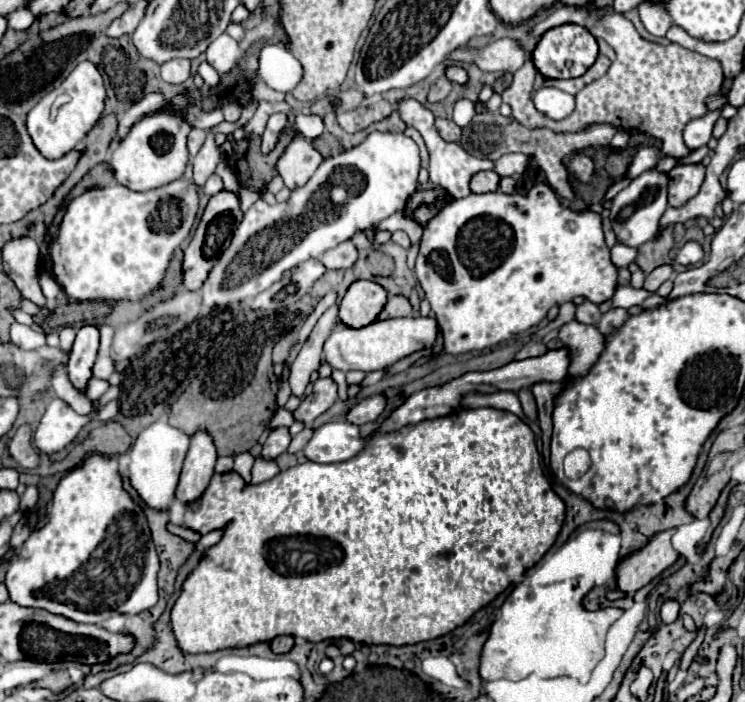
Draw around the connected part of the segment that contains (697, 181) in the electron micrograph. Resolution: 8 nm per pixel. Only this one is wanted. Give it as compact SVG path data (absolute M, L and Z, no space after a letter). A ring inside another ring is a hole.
M688 163L674 167L670 171L668 203L672 207L684 205L690 197L694 197L700 191L704 175L706 175L706 167L702 163Z

